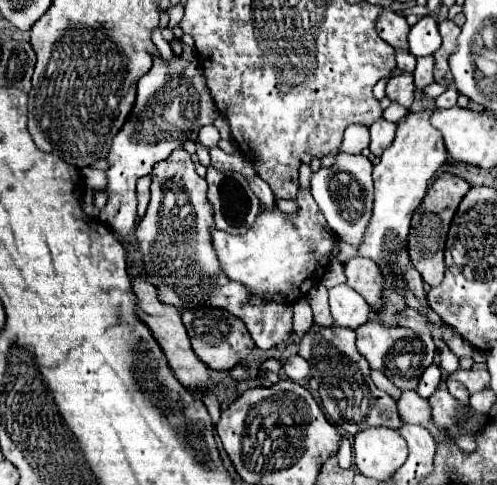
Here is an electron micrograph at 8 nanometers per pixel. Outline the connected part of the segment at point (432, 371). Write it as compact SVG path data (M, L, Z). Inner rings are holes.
M434 364L428 366L428 368L424 370L420 382L418 382L418 388L416 388L418 396L422 396L422 398L430 398L430 396L434 394L434 390L438 388L440 380L442 380L442 372L440 372L440 368L434 366Z

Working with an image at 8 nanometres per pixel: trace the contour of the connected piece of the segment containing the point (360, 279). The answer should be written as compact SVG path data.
M352 258L344 264L344 274L346 274L346 284L356 292L360 292L370 306L382 308L380 292L382 292L384 280L382 280L380 268L372 260Z

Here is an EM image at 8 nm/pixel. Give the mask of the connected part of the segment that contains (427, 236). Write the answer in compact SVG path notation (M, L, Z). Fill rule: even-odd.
M440 174L434 184L428 188L422 204L412 216L412 228L408 236L408 250L410 250L410 260L416 266L416 270L422 274L424 282L430 286L438 286L444 278L444 242L448 234L448 226L452 222L452 216L456 214L458 204L470 190L470 184L454 174Z

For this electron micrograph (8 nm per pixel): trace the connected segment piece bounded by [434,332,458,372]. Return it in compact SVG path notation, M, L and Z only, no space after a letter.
M436 332L434 342L436 342L438 350L440 350L440 366L442 366L442 370L444 370L444 372L454 372L454 370L458 370L458 358L446 348L446 344L442 342L442 338L440 338L438 332Z

